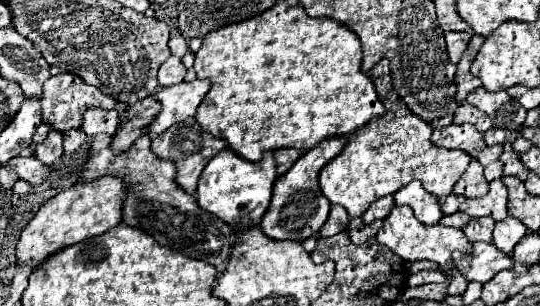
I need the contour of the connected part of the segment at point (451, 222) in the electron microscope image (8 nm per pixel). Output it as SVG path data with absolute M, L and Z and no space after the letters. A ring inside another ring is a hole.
M457 211L457 213L453 213L453 215L443 215L439 223L441 223L441 225L449 225L449 227L457 227L457 229L461 229L461 227L467 225L467 221L469 221L469 215Z

